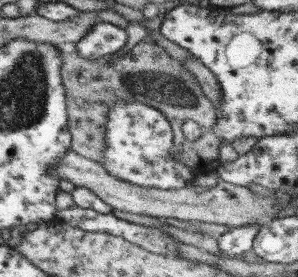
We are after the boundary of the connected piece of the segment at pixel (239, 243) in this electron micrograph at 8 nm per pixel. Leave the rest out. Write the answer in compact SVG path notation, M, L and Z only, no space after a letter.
M245 224L240 228L230 228L226 233L218 237L218 249L228 259L240 259L242 254L253 249L253 240L258 234L261 224Z

